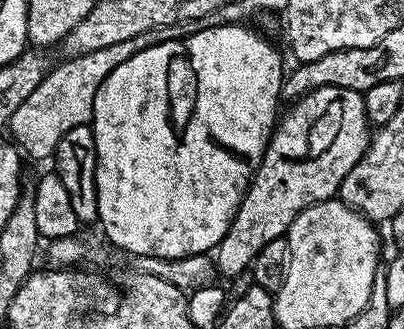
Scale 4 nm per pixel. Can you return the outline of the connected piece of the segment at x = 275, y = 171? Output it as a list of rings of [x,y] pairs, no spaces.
[[[322,87],[307,92],[288,107],[271,132],[261,165],[247,186],[235,220],[214,252],[215,269],[222,278],[235,279],[243,270],[246,272],[265,245],[286,236],[302,211],[336,198],[341,181],[349,177],[349,169],[367,152],[372,132],[360,92]]]

